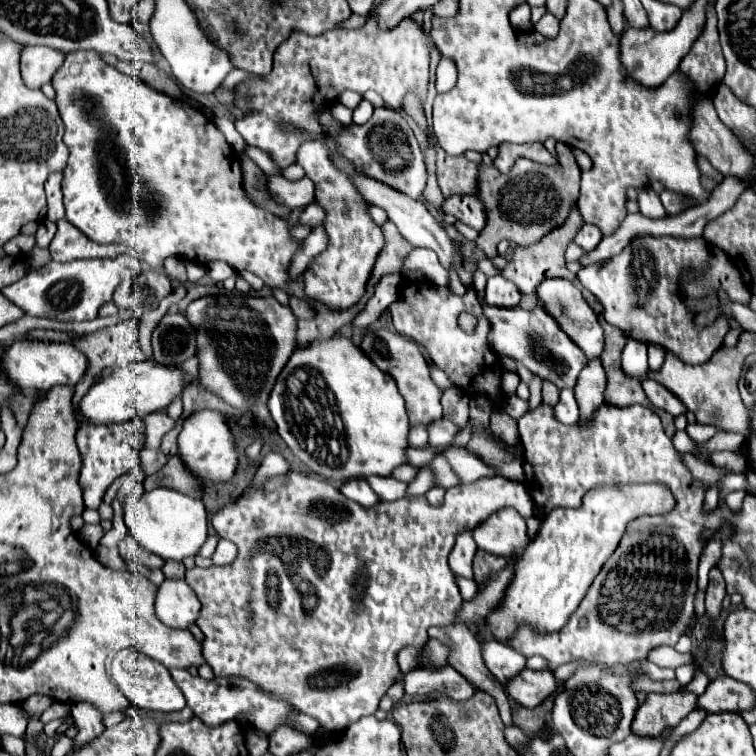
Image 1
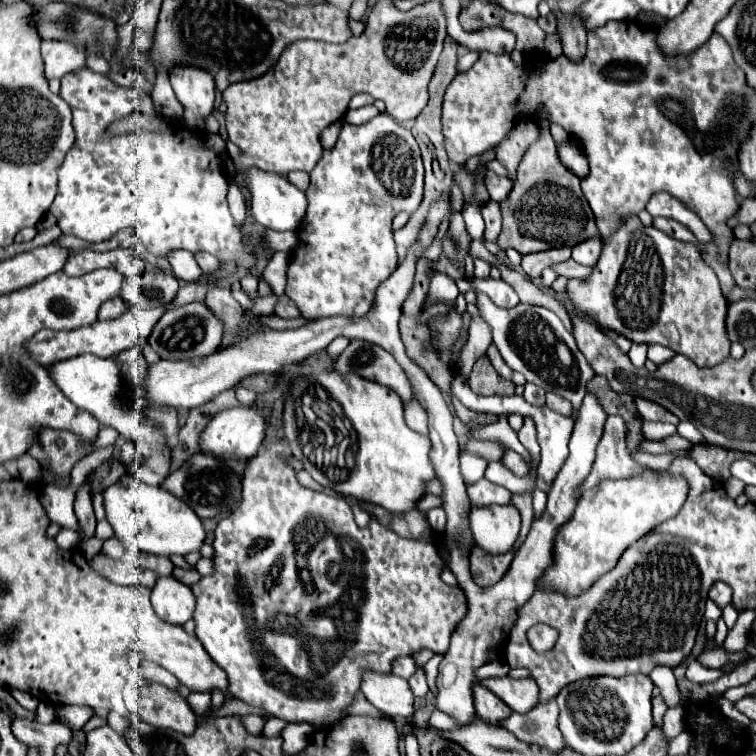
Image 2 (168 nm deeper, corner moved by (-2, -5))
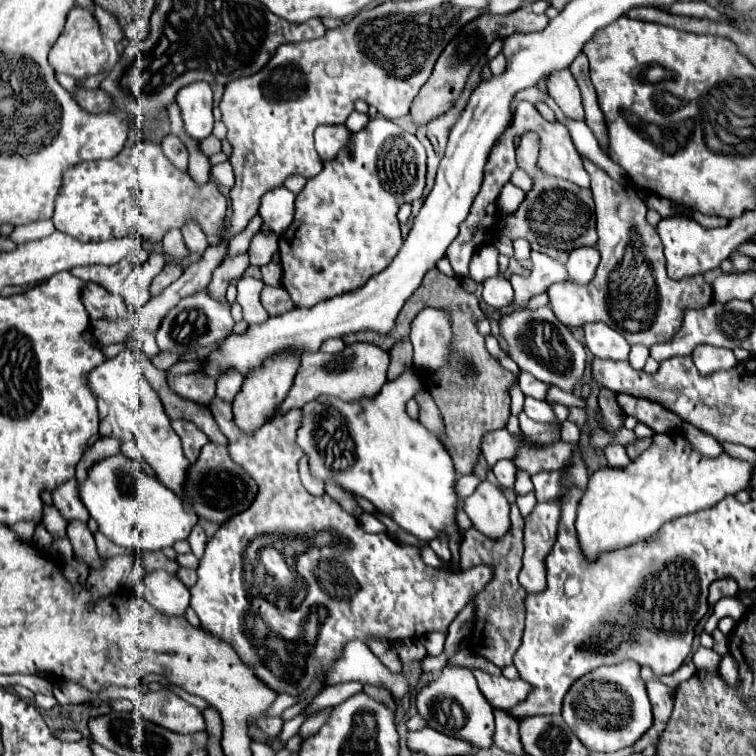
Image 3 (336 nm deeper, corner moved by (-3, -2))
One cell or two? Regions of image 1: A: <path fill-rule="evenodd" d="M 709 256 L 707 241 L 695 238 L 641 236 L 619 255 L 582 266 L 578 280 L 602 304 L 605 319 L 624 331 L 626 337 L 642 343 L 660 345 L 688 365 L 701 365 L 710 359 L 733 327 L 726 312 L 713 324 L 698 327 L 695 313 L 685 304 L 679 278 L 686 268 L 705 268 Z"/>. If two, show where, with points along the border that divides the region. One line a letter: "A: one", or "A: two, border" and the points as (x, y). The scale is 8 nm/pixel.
A: one

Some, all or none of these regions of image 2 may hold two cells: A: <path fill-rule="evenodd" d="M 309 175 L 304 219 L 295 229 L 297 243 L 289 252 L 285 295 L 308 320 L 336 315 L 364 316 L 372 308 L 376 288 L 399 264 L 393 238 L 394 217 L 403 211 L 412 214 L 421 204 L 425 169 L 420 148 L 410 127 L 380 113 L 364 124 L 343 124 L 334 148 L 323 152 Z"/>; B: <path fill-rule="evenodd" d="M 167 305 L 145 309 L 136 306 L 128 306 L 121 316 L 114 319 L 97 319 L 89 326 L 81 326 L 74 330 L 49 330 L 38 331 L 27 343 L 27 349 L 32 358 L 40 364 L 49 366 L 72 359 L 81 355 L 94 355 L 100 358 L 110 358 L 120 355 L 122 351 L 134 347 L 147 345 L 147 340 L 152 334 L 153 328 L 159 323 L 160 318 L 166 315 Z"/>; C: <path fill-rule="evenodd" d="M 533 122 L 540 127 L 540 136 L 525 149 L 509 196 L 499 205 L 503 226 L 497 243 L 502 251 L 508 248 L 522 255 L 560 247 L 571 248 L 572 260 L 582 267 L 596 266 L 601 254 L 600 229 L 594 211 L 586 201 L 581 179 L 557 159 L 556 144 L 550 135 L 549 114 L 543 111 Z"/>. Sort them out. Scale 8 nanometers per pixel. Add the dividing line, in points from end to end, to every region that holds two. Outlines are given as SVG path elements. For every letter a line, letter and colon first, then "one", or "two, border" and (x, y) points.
A: one
B: one
C: two, border (600, 237), (585, 239), (571, 248)

